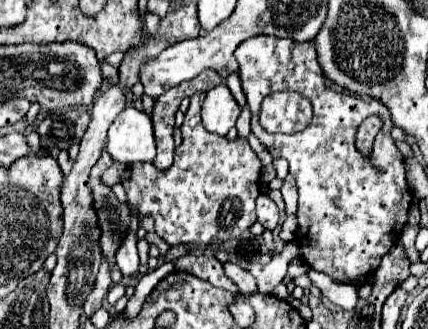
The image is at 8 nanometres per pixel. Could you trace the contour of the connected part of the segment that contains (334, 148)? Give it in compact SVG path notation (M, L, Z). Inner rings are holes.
M258 35L258 37L246 39L236 49L236 59L240 65L242 89L248 99L248 107L252 111L252 133L268 147L272 157L280 157L280 159L288 161L290 175L296 179L296 187L298 187L298 195L300 195L296 243L300 247L304 261L314 271L322 271L336 281L348 281L348 279L356 279L360 275L372 275L372 271L376 271L376 267L380 265L380 259L398 241L398 237L406 225L408 209L412 203L412 193L406 183L404 157L398 151L398 147L390 135L394 123L392 123L388 107L384 107L378 99L356 97L350 91L344 91L344 87L336 87L336 83L332 83L324 75L312 41L296 43L296 41L284 39L284 37ZM274 91L296 91L312 101L314 117L312 117L312 123L304 131L292 133L292 135L272 135L260 127L260 123L258 123L260 103L264 101L264 97L268 97ZM372 113L376 113L384 119L384 127L376 135L370 155L364 155L356 149L354 137L356 137L356 127L362 123L362 119L366 119Z

